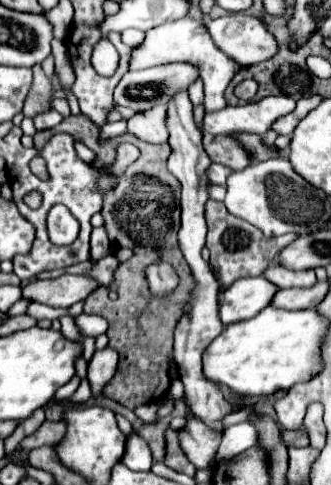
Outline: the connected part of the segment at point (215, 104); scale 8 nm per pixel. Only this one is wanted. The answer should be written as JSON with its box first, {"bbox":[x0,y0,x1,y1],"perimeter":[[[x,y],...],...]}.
{"bbox":[129,17,243,111],"perimeter":[[[185,17],[185,19],[147,31],[145,41],[137,49],[133,49],[129,69],[147,69],[147,67],[169,65],[169,63],[189,63],[199,69],[199,77],[205,83],[205,109],[207,111],[219,111],[227,105],[223,93],[227,85],[231,83],[231,79],[237,75],[237,71],[243,69],[243,65],[239,65],[229,55],[225,55],[219,47],[215,47],[207,27],[201,21],[191,19],[191,17]]]}

